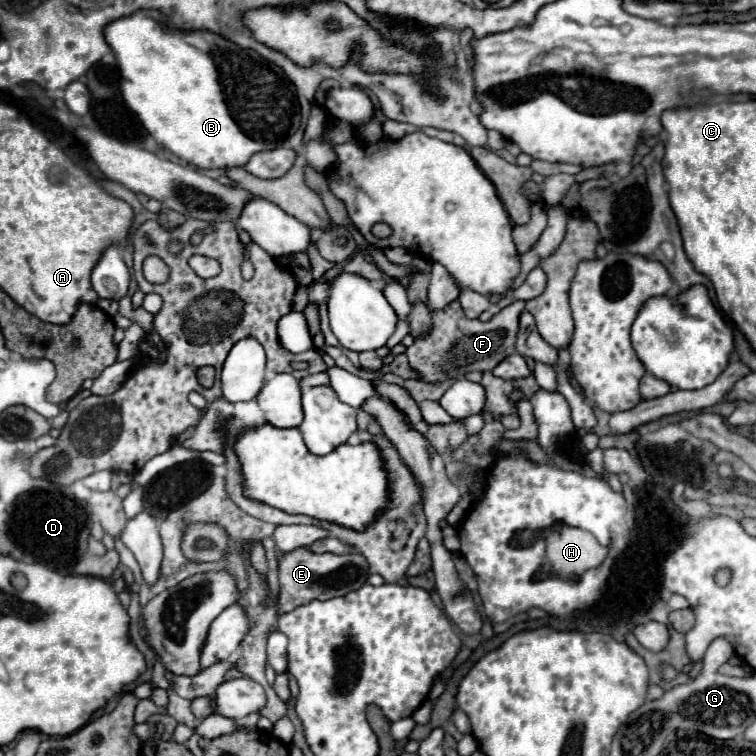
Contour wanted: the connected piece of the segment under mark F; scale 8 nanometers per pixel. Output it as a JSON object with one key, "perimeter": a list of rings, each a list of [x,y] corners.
{"perimeter":[[[458,300],[444,306],[442,310],[432,310],[432,328],[422,336],[414,338],[414,344],[406,348],[410,366],[418,372],[418,380],[438,384],[444,380],[464,378],[468,372],[488,372],[516,348],[518,318],[524,310],[524,302],[514,300],[510,306],[500,310],[488,322],[470,320]]]}

